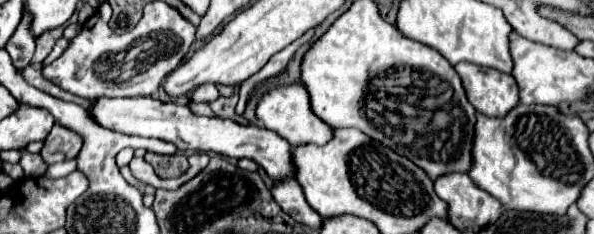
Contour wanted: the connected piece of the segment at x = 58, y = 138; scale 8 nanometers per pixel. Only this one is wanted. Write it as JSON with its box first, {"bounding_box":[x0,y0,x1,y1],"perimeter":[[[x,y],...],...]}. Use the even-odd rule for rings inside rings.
{"bounding_box":[40,125,81,165],"perimeter":[[[53,125],[40,155],[47,165],[53,165],[59,161],[73,159],[79,153],[79,149],[81,149],[81,141],[77,133],[71,133],[69,129]]]}

